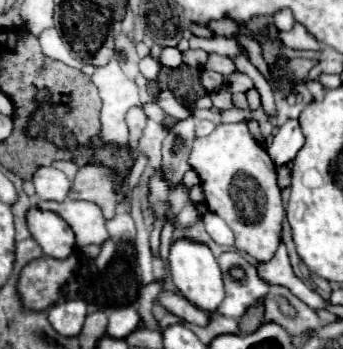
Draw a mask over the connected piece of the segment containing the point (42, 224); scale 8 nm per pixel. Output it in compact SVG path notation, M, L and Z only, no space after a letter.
M29 207L25 215L29 233L41 245L43 253L55 259L65 259L75 249L75 235L71 227L61 219L61 215L53 215L53 211L45 211L41 207Z

